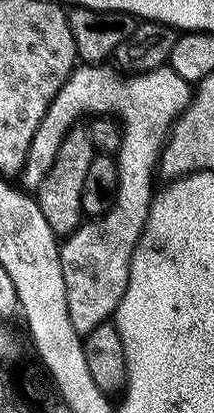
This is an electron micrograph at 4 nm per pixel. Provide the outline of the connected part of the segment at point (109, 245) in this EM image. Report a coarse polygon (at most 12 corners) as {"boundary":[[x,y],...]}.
{"boundary":[[77,65],[18,175],[39,186],[82,114],[121,129],[118,188],[60,247],[82,336],[120,306],[160,151],[193,83]]}

